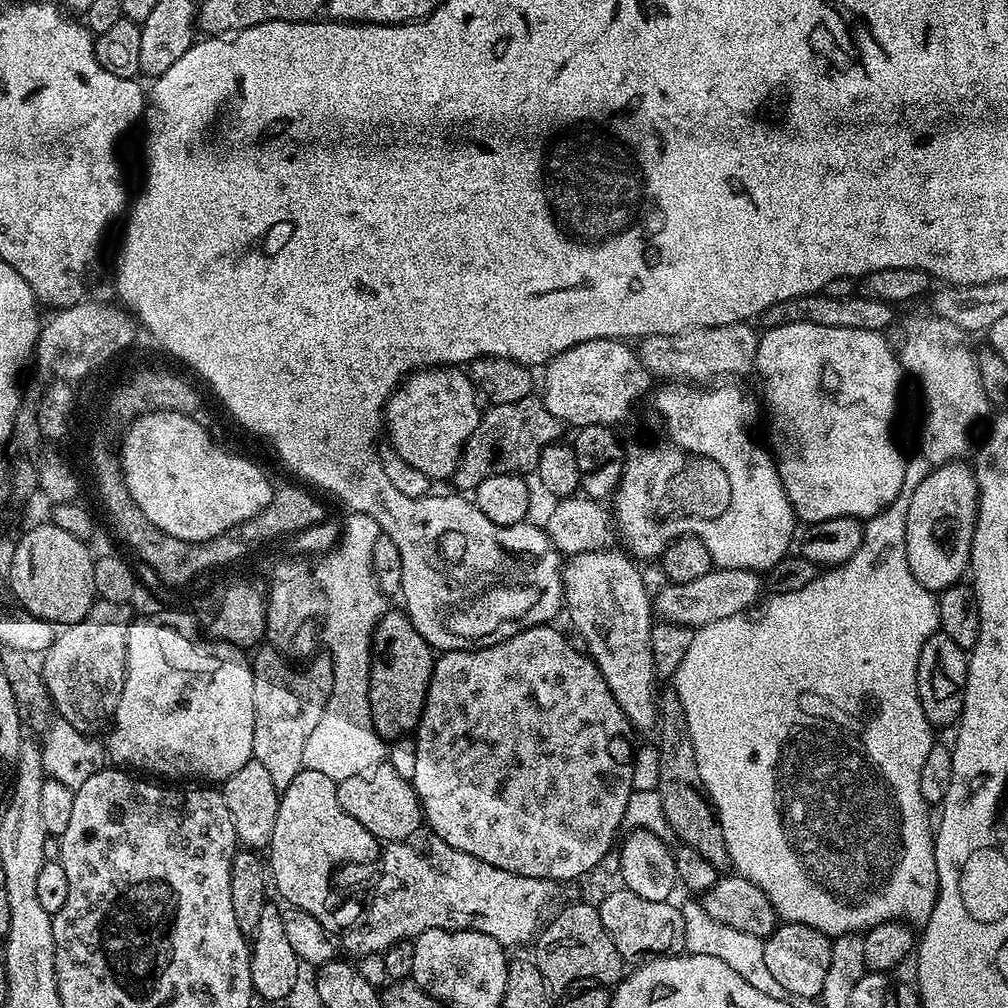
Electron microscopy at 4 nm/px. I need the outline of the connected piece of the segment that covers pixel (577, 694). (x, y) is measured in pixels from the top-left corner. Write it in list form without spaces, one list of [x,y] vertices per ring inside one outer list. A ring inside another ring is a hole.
[[[541,626],[538,628],[527,628],[518,634],[508,637],[507,640],[492,644],[489,648],[473,648],[471,650],[448,650],[443,653],[444,656],[435,661],[432,666],[432,677],[430,678],[430,686],[428,687],[428,697],[424,703],[424,713],[420,715],[420,724],[414,733],[414,739],[417,748],[417,762],[415,763],[415,773],[411,780],[412,788],[420,797],[420,811],[423,819],[430,827],[436,831],[436,836],[445,844],[445,849],[454,852],[465,852],[474,858],[478,858],[482,862],[486,862],[490,866],[498,866],[498,870],[506,870],[513,872],[519,876],[529,876],[530,878],[538,878],[539,880],[555,880],[563,882],[563,880],[576,880],[579,876],[587,877],[592,869],[601,863],[600,860],[612,848],[612,839],[616,836],[616,831],[620,828],[620,823],[625,823],[626,817],[629,815],[628,800],[634,791],[632,784],[632,740],[628,735],[634,732],[624,712],[618,706],[618,702],[614,698],[614,694],[610,690],[610,686],[604,680],[604,675],[598,670],[595,660],[587,654],[581,654],[572,648],[569,644],[569,637],[560,633],[556,626]]]

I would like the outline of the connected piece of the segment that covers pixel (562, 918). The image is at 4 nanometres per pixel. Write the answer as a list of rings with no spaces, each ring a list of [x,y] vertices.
[[[568,904],[552,921],[541,927],[535,937],[535,964],[553,993],[567,993],[571,984],[588,980],[592,986],[615,986],[626,975],[626,962],[618,954],[618,946],[602,926],[599,907],[593,904]]]

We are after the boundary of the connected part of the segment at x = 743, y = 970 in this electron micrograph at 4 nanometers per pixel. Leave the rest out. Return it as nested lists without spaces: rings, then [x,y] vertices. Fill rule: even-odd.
[[[688,900],[681,903],[683,922],[686,924],[686,931],[683,935],[684,949],[687,955],[706,954],[714,958],[719,958],[726,962],[730,970],[737,971],[754,990],[759,990],[762,994],[769,995],[779,1001],[791,1001],[788,990],[783,989],[783,985],[775,981],[771,976],[771,971],[767,968],[765,946],[763,937],[743,933],[734,927],[726,926],[724,923],[714,922],[705,912],[703,903]]]

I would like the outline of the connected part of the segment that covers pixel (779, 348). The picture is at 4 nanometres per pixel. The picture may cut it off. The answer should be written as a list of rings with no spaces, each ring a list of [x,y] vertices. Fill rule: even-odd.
[[[783,324],[777,328],[767,329],[760,336],[758,342],[758,350],[756,351],[756,363],[754,365],[755,375],[760,375],[760,384],[764,387],[764,404],[768,407],[768,416],[772,421],[768,424],[768,440],[772,456],[775,457],[777,474],[781,476],[782,486],[786,490],[786,498],[790,498],[790,506],[795,512],[795,519],[802,522],[805,520],[805,525],[811,526],[821,524],[830,518],[838,518],[839,516],[854,516],[857,518],[871,518],[879,516],[885,508],[890,506],[890,502],[894,502],[894,498],[898,498],[898,494],[902,490],[902,482],[904,481],[904,465],[906,463],[905,453],[900,453],[896,449],[896,444],[892,441],[892,419],[896,416],[896,399],[900,396],[900,376],[902,377],[902,365],[898,359],[894,348],[888,345],[887,335],[884,332],[875,332],[874,330],[850,330],[849,328],[835,328],[834,326],[814,326],[813,324]]]

